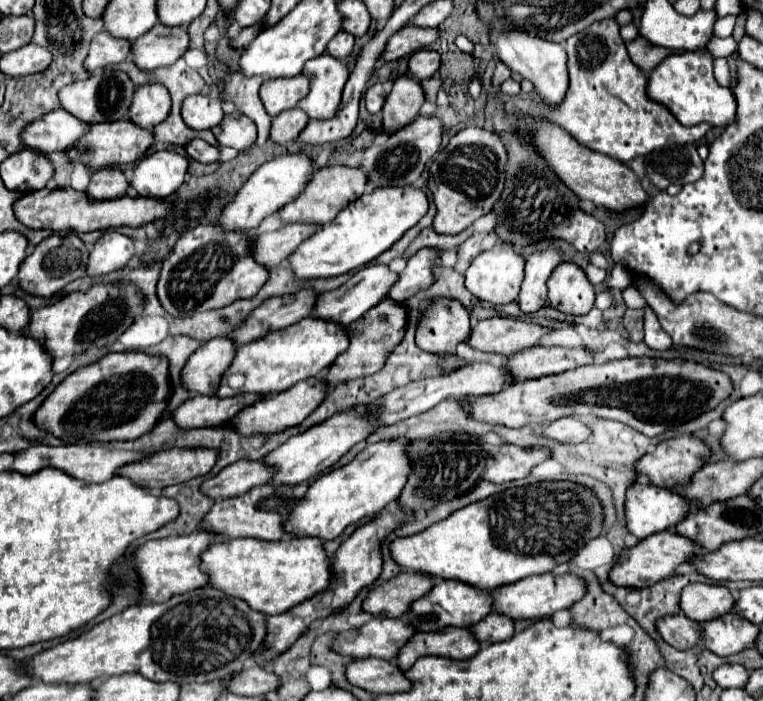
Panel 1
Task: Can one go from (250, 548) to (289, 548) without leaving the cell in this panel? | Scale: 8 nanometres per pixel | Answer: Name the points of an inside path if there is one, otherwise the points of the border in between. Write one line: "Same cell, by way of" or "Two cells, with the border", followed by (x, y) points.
Same cell, by way of (259, 549), (290, 554)

